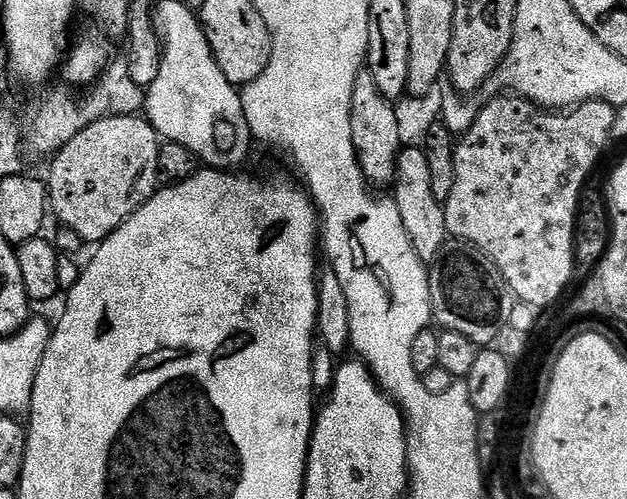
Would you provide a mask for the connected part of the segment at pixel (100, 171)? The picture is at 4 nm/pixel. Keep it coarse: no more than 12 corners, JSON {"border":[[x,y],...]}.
{"border":[[139,114],[57,151],[51,210],[99,245],[158,190],[161,138]]}

